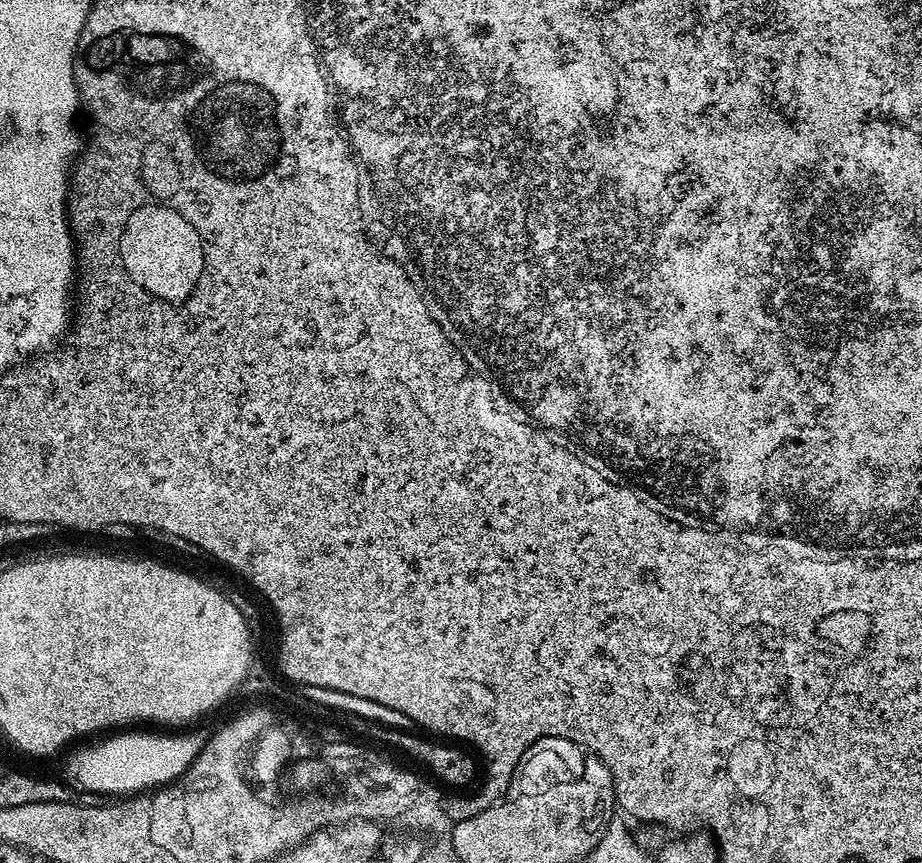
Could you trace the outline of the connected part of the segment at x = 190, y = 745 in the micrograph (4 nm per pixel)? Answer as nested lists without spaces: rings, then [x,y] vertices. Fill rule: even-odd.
[[[124,730],[102,742],[84,746],[72,753],[65,766],[63,779],[71,788],[94,794],[114,794],[113,796],[129,796],[151,791],[165,784],[172,783],[193,764],[194,758],[205,748],[209,731],[196,730],[190,734],[156,734],[154,730]]]

